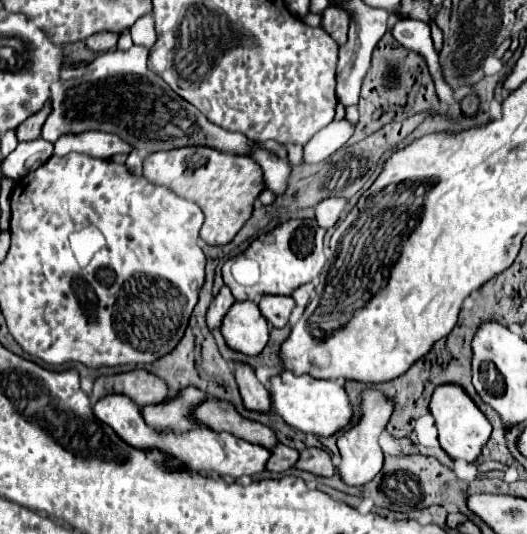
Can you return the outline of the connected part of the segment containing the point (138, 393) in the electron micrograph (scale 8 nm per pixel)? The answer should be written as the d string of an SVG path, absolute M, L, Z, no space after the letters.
M133 370L127 374L97 378L93 384L91 398L101 400L109 394L129 396L141 408L147 404L161 404L171 398L167 382L145 370Z

